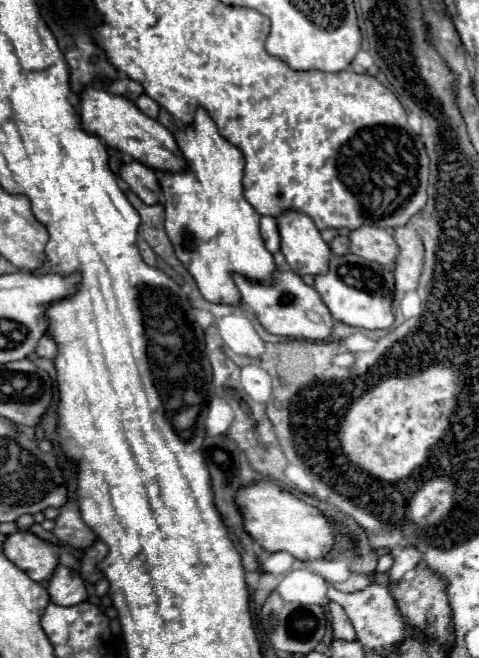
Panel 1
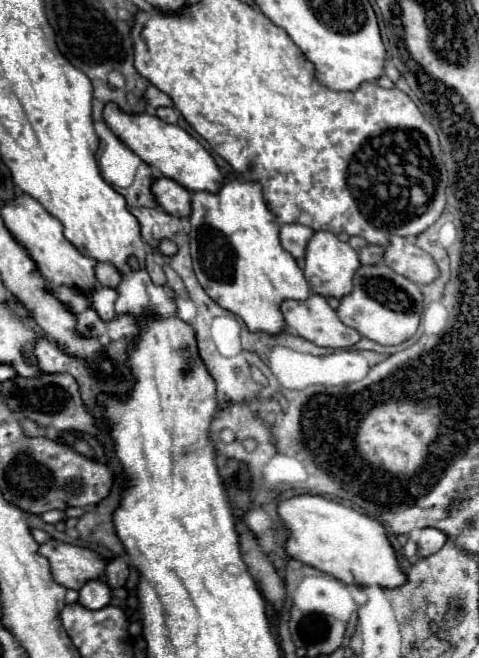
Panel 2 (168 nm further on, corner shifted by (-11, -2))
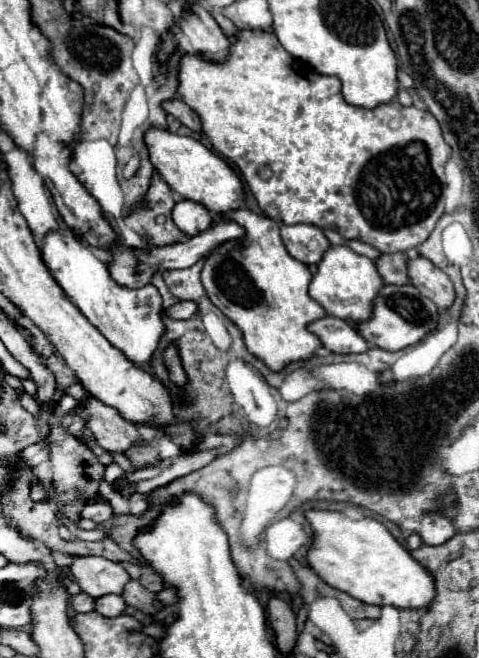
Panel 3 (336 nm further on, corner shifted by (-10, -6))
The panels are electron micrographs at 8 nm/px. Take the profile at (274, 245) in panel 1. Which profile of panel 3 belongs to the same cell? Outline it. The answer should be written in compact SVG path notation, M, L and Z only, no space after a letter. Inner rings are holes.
M294 224L282 226L282 242L288 254L304 264L314 264L322 258L322 250L330 246L324 232L312 224Z

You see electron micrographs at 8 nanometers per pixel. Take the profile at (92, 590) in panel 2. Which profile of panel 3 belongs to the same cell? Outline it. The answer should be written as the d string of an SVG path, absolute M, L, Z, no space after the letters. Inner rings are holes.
M106 594L106 596L96 598L96 612L102 616L108 616L108 618L120 616L124 612L124 608L126 608L126 604L124 604L122 596L118 596L118 594Z

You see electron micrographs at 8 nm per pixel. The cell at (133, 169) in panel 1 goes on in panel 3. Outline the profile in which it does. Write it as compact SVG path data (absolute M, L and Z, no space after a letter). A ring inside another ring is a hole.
M192 200L176 202L172 208L172 220L186 236L200 234L212 226L212 214L202 204Z

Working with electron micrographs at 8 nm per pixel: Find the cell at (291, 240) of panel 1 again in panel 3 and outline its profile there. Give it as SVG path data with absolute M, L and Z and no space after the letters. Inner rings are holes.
M330 246L318 262L316 274L312 276L310 296L318 304L322 304L326 314L350 322L360 322L370 316L370 302L374 300L374 294L378 294L382 284L384 282L370 258L356 254L348 246Z

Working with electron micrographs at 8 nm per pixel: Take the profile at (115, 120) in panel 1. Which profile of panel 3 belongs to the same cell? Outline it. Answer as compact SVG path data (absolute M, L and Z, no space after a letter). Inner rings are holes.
M148 128L144 134L148 146L148 156L156 172L186 200L194 200L206 206L212 214L234 210L244 206L244 190L236 172L214 152L210 152L202 142L180 136L162 128Z

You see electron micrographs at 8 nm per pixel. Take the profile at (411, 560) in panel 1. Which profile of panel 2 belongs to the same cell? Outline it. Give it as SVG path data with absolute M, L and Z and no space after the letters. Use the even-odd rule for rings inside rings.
M423 528L419 534L419 556L429 556L435 554L443 544L447 542L447 534L437 530L437 528Z

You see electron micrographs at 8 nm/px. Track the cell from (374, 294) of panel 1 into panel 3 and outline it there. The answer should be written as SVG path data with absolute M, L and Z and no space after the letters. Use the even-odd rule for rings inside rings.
M384 284L372 302L370 318L356 322L356 326L358 326L358 334L366 342L388 352L398 352L406 346L416 344L424 334L434 330L436 322L438 322L436 304L430 302L426 296L422 296L412 284L404 284L404 286Z

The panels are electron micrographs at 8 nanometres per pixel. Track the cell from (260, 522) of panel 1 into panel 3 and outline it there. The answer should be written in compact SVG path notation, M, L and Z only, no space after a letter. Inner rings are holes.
M316 508L306 510L304 516L314 534L312 546L306 552L306 562L332 588L338 588L366 604L376 604L376 606L390 604L396 608L426 608L430 604L430 598L434 598L434 580L430 572L424 570L418 562L414 562L414 558L394 540L394 536L386 530L382 522L374 518L350 520L342 512L316 510Z

